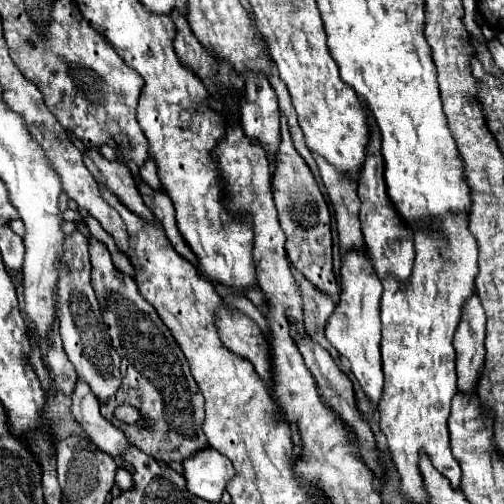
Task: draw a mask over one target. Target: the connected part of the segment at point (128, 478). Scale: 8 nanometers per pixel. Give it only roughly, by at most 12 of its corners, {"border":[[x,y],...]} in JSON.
{"border":[[117,469],[115,482],[121,491],[133,486],[132,475]]}

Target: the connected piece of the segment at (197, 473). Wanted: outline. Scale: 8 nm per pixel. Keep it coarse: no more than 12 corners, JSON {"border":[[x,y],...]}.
{"border":[[215,449],[183,461],[187,489],[219,503],[235,477]]}

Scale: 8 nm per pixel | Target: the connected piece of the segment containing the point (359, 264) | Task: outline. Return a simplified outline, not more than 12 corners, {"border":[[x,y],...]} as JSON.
{"border":[[345,257],[325,337],[377,409],[381,281]]}

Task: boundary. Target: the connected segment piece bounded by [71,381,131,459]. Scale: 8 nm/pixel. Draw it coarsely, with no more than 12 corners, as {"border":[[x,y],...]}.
{"border":[[77,381],[71,411],[97,449],[113,459],[129,451],[125,433],[99,413]]}

